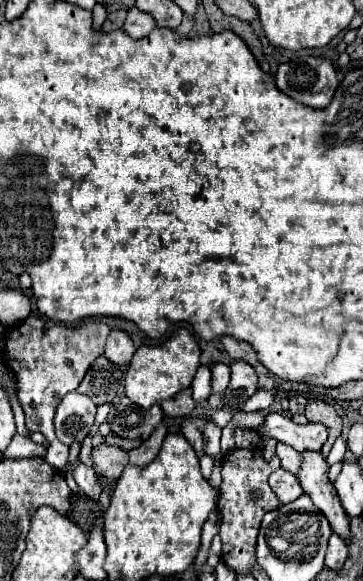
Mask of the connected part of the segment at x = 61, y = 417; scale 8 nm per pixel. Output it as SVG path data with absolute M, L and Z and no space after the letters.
M80 392L66 394L58 404L54 416L56 436L68 446L84 440L94 424L94 414L96 414L96 404L88 396Z

